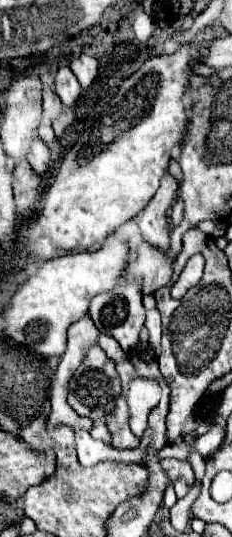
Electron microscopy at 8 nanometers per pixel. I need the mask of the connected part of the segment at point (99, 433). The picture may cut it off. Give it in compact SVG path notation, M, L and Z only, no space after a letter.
M97 420L97 422L93 424L91 436L93 436L95 440L101 440L101 442L105 442L105 444L111 444L111 434L109 434L109 430L107 430L107 426L105 426L103 420Z

